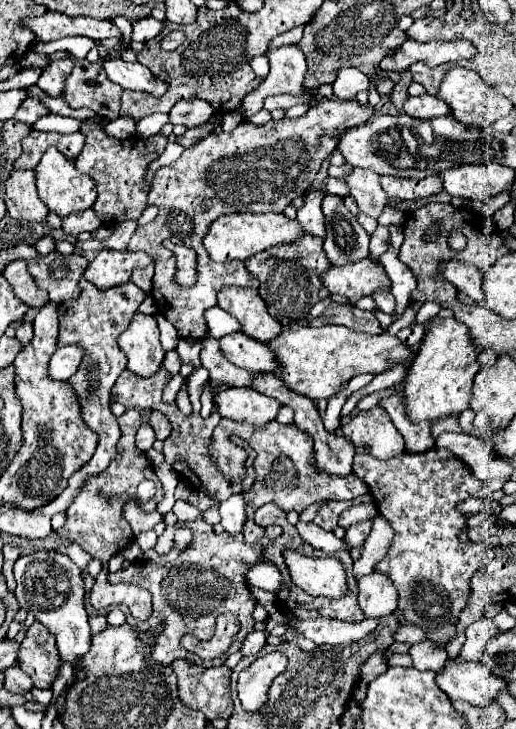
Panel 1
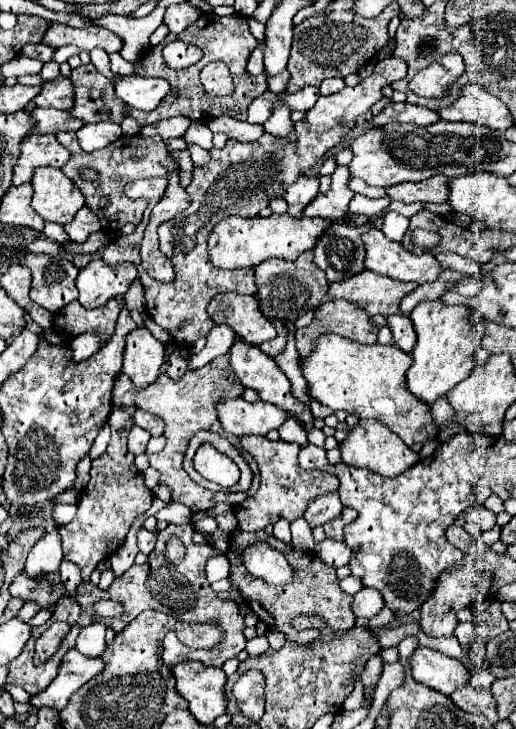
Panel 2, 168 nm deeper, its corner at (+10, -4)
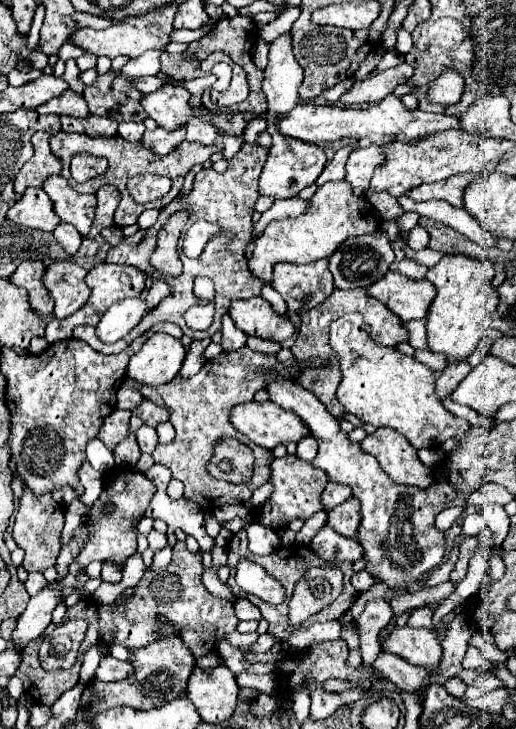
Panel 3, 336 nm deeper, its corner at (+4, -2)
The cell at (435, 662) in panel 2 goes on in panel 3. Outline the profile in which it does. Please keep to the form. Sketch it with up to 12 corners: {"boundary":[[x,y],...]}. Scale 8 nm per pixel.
{"boundary":[[394,628],[384,642],[428,674],[438,674],[442,646],[432,630]]}

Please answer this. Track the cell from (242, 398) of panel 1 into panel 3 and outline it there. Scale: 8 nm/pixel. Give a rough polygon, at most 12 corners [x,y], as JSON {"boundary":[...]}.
{"boundary":[[270,400],[238,404],[230,422],[266,450],[310,434]]}

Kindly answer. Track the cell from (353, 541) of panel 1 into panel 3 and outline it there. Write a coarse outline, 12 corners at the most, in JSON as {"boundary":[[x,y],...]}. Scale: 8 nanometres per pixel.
{"boundary":[[324,526],[310,542],[326,562],[356,562],[362,546]]}

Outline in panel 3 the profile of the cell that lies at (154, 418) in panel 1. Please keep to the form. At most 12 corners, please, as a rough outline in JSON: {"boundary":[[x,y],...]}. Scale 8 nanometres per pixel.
{"boundary":[[146,402],[138,406],[136,414],[148,426],[168,422],[170,412]]}

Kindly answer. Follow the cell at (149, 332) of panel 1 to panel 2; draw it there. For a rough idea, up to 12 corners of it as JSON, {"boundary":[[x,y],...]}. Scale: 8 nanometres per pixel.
{"boundary":[[146,328],[126,338],[122,372],[150,386],[164,364],[164,344]]}

